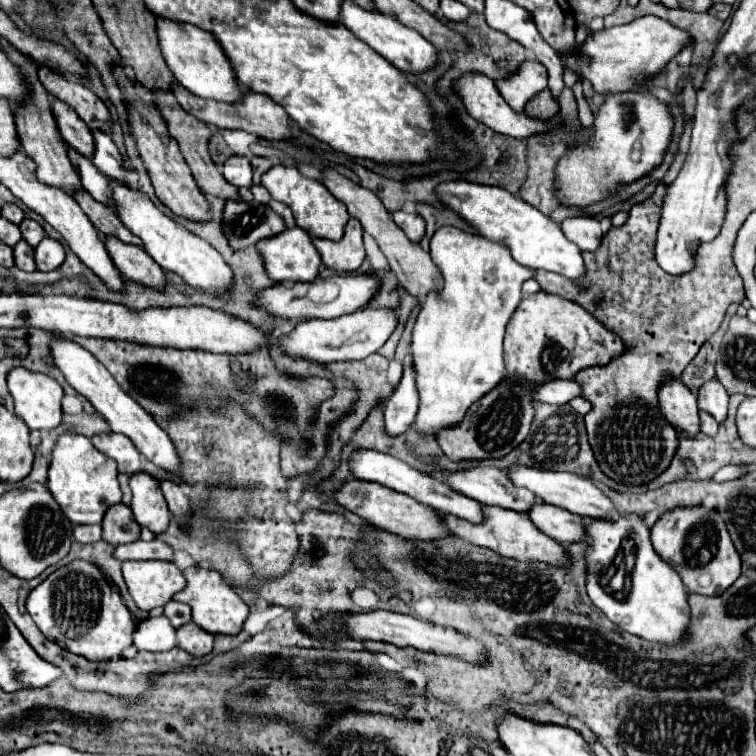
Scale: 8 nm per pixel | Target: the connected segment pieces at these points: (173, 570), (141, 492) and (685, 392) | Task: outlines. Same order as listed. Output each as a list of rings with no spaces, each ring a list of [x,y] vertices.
[[[124,561],[122,573],[128,585],[130,597],[144,611],[150,611],[154,607],[164,607],[168,601],[172,601],[174,593],[186,587],[186,579],[182,571],[174,563],[168,563],[168,561]]]
[[[138,471],[130,477],[132,489],[132,513],[140,527],[148,527],[154,533],[162,533],[168,527],[170,511],[162,495],[160,483],[146,471]]]
[[[664,379],[658,389],[660,411],[678,433],[696,435],[700,431],[696,395],[680,379]]]

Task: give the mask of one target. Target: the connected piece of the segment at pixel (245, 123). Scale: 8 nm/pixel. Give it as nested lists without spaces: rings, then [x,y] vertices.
[[[176,85],[174,87],[174,97],[178,99],[178,105],[186,113],[190,113],[196,119],[202,119],[206,123],[212,123],[218,129],[242,129],[250,135],[256,135],[258,139],[268,139],[268,141],[286,141],[286,139],[294,137],[292,135],[292,125],[290,125],[290,115],[286,115],[286,111],[278,103],[268,99],[266,95],[246,91],[242,103],[230,105],[230,103],[212,101],[212,99],[200,99],[200,97],[192,95],[190,91],[186,91],[182,85]]]

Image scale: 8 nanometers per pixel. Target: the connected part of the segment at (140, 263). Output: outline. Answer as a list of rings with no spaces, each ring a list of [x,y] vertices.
[[[114,237],[106,239],[106,249],[124,279],[156,291],[164,291],[166,275],[162,267],[158,267],[158,263],[150,259],[150,255],[144,249],[126,245]]]

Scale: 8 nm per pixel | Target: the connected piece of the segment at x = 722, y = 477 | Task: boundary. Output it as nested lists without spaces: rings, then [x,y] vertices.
[[[749,464],[728,465],[720,470],[712,477],[712,481],[722,482],[726,480],[734,480],[743,477],[749,472]]]

